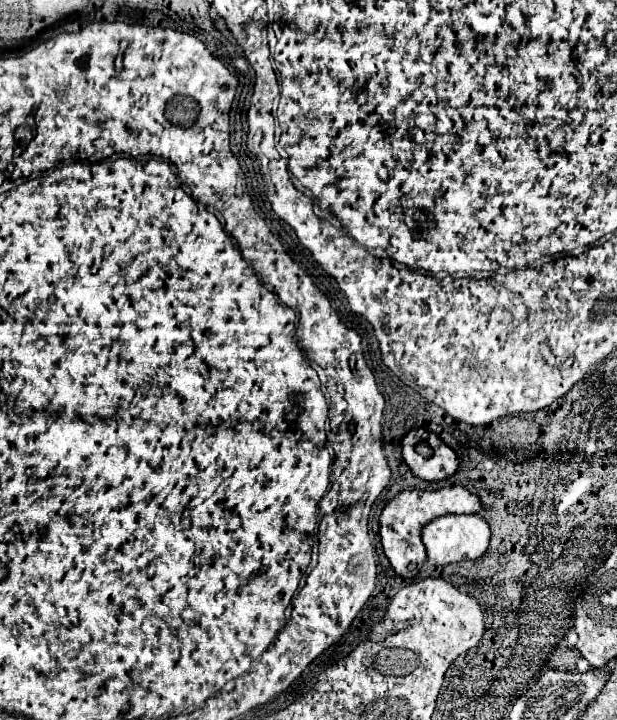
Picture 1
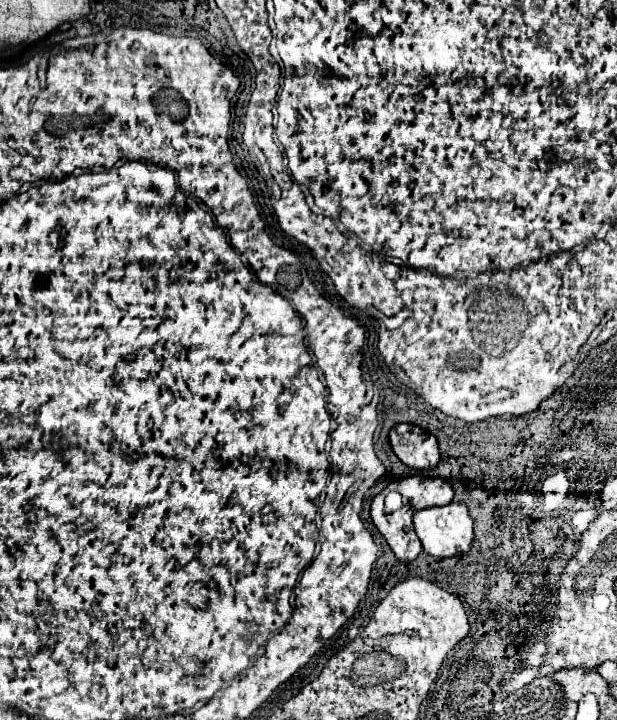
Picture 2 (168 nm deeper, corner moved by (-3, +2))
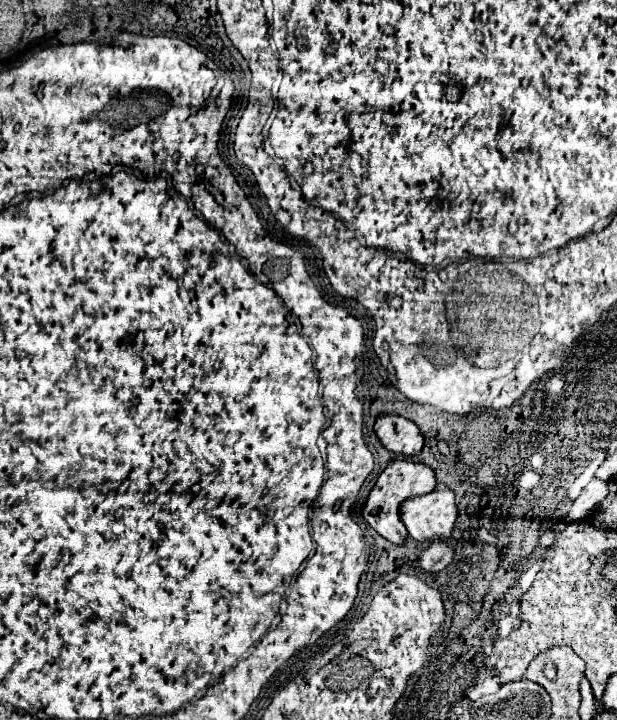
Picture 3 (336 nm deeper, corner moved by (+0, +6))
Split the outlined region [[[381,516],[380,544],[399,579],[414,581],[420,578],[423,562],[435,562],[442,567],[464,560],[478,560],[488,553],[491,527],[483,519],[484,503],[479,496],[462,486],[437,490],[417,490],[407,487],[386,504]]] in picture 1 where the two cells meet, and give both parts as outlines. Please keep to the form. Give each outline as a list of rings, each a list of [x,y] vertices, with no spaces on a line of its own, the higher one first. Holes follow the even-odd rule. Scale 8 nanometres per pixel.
[[[456,485],[437,490],[417,490],[417,488],[407,487],[386,505],[378,518],[381,524],[378,532],[380,544],[388,559],[387,562],[391,563],[391,570],[399,575],[399,579],[404,578],[408,582],[419,579],[421,574],[417,574],[419,574],[423,562],[429,562],[421,536],[424,527],[429,522],[448,514],[482,515],[484,511],[484,503],[479,496]]]
[[[448,514],[434,518],[422,531],[422,541],[429,562],[435,562],[436,567],[442,567],[464,560],[478,560],[488,553],[491,541],[491,527],[480,514],[454,515]]]

